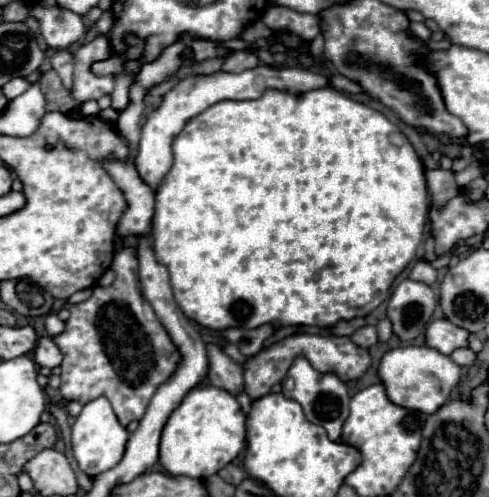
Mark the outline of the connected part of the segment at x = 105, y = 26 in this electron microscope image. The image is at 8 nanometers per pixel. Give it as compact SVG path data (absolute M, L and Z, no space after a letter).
M104 11L102 17L100 17L100 19L92 25L92 29L88 31L86 41L92 41L96 35L108 35L108 31L110 31L110 27L112 27L112 21L114 21L112 13L110 13L110 11Z

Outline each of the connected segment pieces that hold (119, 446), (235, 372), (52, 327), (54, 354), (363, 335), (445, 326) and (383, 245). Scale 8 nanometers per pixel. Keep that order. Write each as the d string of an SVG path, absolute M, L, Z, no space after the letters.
M98 397L98 399L86 403L82 413L76 417L76 421L72 425L74 457L80 465L80 469L90 477L96 477L98 473L104 473L104 471L112 469L114 465L118 465L120 459L124 457L126 441L128 441L128 429L120 425L120 421L116 419L112 405L106 397Z
M206 345L206 353L208 353L208 379L210 385L220 387L230 391L232 395L236 395L238 391L242 391L244 387L244 379L242 379L242 367L238 363L234 363L228 355L222 353L220 347L216 345Z
M52 313L46 317L46 331L50 337L56 337L58 333L62 333L62 329L64 329L64 321L60 321L58 315Z
M40 337L36 349L34 349L34 357L36 357L36 363L40 367L58 367L62 363L62 353L60 349L54 345L54 341L50 337Z
M366 325L366 327L360 327L352 337L350 337L358 347L362 347L362 349L368 349L370 345L374 345L376 341L378 341L378 335L376 335L376 327L370 327L370 325Z
M446 319L432 321L426 329L426 345L446 355L450 355L454 349L468 347L468 339L470 339L470 333L466 333L466 329L458 329L454 323Z
M322 87L302 95L268 89L256 101L220 101L198 117L192 117L178 137L174 137L172 149L174 165L156 189L156 215L152 221L154 253L156 259L168 269L174 299L182 313L212 331L228 327L254 329L266 323L274 327L332 327L344 319L366 317L388 297L390 285L414 259L422 241L428 213L428 191L422 161L406 135L380 111L338 93L334 87Z

